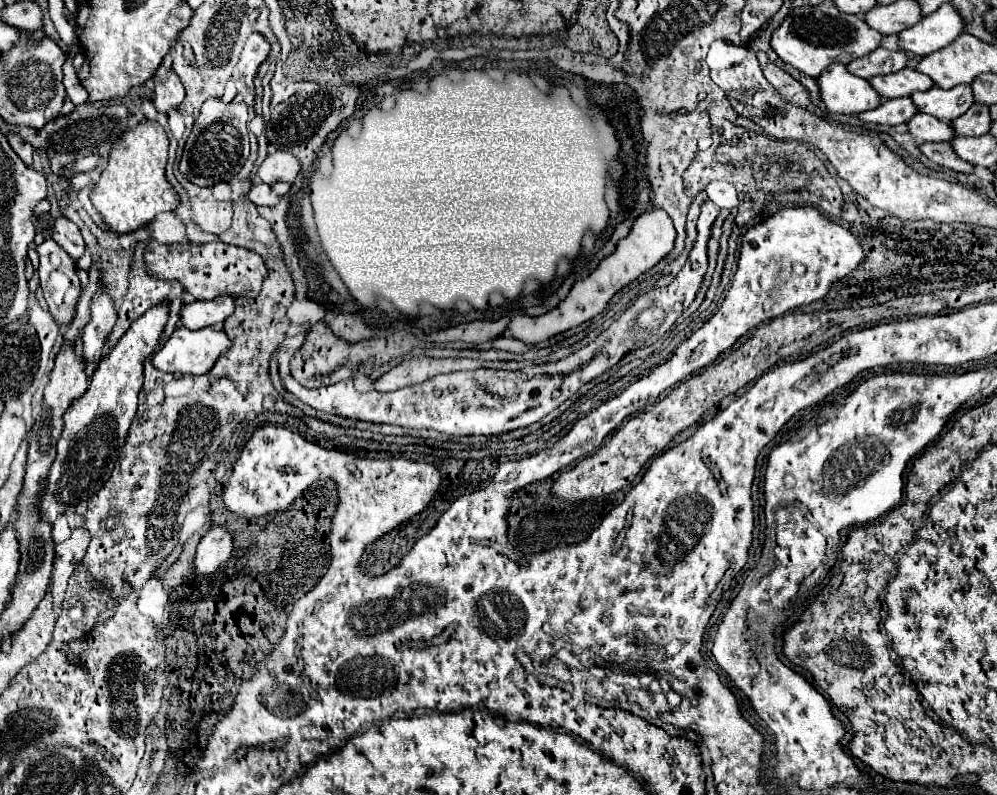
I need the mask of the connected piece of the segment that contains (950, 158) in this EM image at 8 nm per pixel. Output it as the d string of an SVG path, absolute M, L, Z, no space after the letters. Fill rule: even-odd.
M923 142L919 144L919 150L921 154L925 154L931 162L939 164L939 166L945 166L945 168L951 168L955 172L973 172L973 166L961 158L957 158L957 154L951 150L951 144L949 142Z

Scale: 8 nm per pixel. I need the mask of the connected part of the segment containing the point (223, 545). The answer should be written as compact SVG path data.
M213 526L199 542L193 560L193 572L197 576L215 572L231 556L231 534L223 526Z

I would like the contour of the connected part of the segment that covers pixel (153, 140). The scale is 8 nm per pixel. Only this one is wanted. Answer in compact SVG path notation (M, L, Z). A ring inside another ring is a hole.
M145 120L119 136L109 152L107 166L91 190L91 202L101 212L107 226L117 234L135 232L161 212L171 212L179 204L177 192L165 180L167 134L159 122Z

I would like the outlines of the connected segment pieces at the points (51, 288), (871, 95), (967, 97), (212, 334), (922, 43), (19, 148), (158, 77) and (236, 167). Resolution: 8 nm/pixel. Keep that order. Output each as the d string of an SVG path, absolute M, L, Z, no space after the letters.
M45 238L45 242L37 246L37 252L37 274L43 288L43 296L49 304L49 312L53 314L59 326L69 324L75 316L75 306L81 296L75 262L51 238Z
M829 64L815 82L819 86L821 102L835 114L859 114L863 110L873 110L881 100L867 80L853 76L843 64Z
M959 84L949 90L931 86L925 92L913 92L913 96L909 98L913 100L919 112L931 114L943 122L955 120L957 116L967 112L967 108L971 108L971 104L975 102L971 86L967 84Z
M179 326L171 338L165 342L165 346L151 358L153 366L157 370L181 376L181 374L205 374L211 370L215 360L229 348L229 338L223 330L213 328L201 328L201 330L189 330L185 326Z
M947 2L933 14L923 16L915 26L899 32L899 50L913 52L917 56L929 56L945 44L951 44L963 32L963 18Z
M7 134L7 140L9 140L11 148L15 150L15 154L17 154L27 166L31 166L31 162L33 162L33 146L27 144L25 140L21 140L17 134Z
M163 64L155 70L153 74L153 82L155 82L155 108L159 112L167 112L171 108L177 108L181 104L181 100L185 98L185 90L181 80L177 78L177 74L173 72L173 68L165 68Z
M209 98L201 106L201 114L193 124L193 130L185 142L179 172L197 186L213 186L229 182L239 174L249 156L249 132L247 132L247 106L243 102L221 102Z

